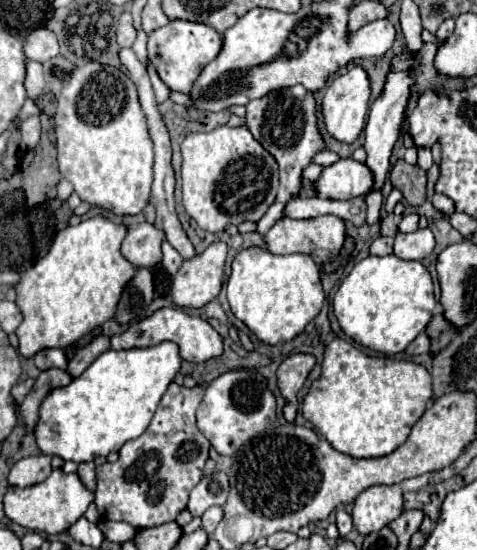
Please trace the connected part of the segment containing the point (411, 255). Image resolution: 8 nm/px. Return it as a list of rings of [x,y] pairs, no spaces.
[[[418,229],[414,233],[398,233],[394,237],[394,255],[406,261],[422,261],[434,251],[432,231]]]

